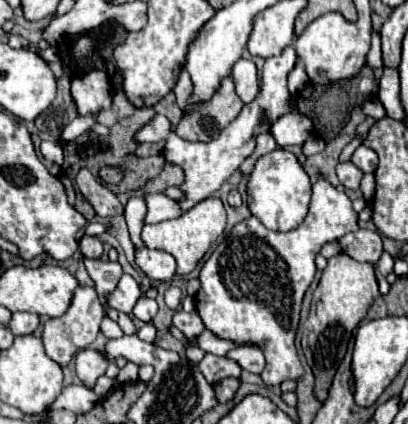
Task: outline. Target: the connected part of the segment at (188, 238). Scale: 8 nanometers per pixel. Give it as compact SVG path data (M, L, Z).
M205 198L195 208L181 214L179 218L157 222L157 224L145 224L141 238L147 248L157 248L157 250L165 250L165 252L173 254L177 260L177 274L185 276L195 270L197 262L205 256L209 246L221 236L221 232L225 230L225 218L227 216L225 216L225 208L223 208L221 200Z

